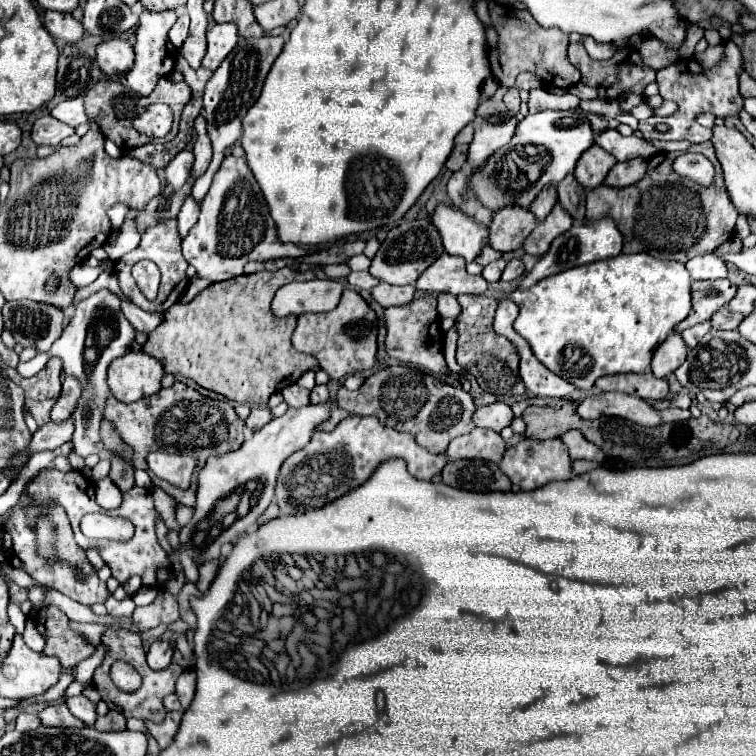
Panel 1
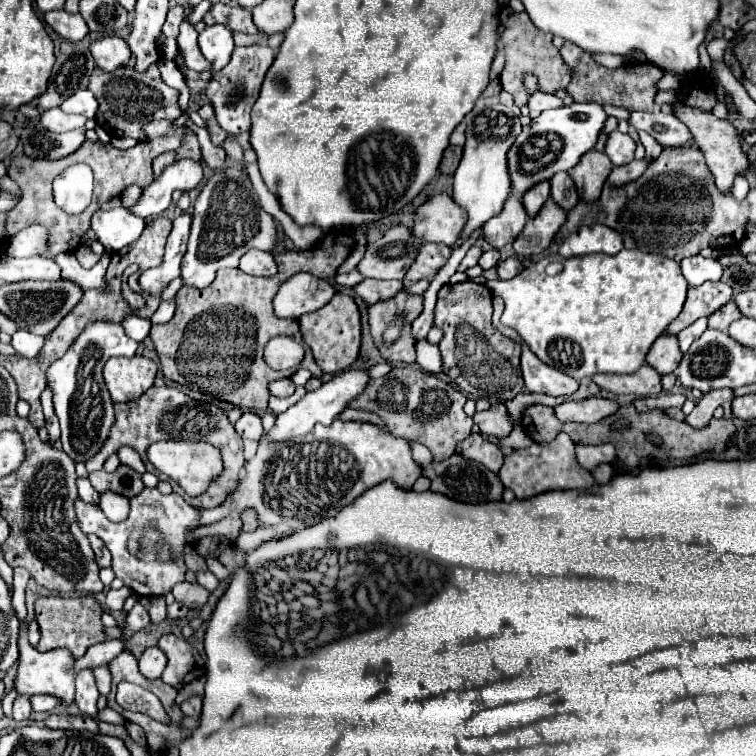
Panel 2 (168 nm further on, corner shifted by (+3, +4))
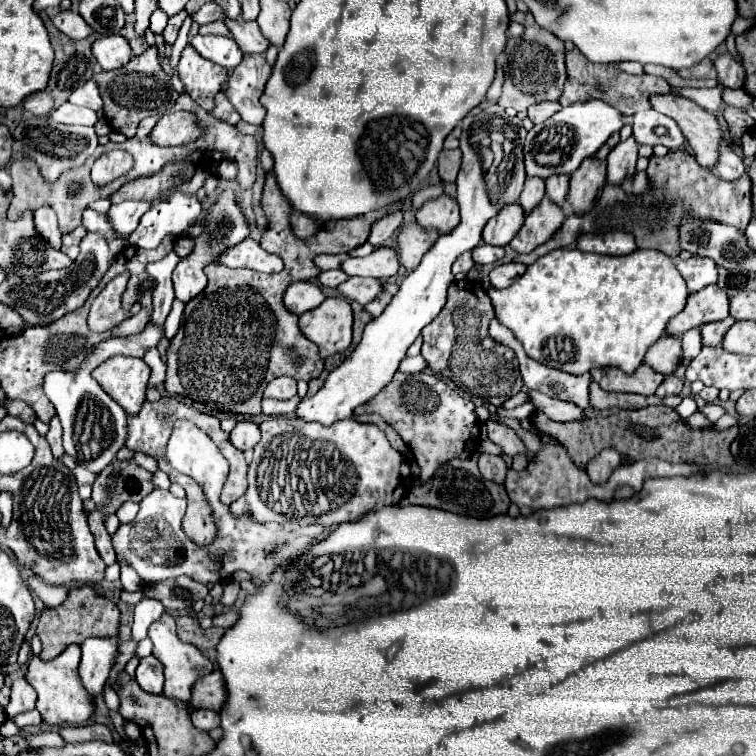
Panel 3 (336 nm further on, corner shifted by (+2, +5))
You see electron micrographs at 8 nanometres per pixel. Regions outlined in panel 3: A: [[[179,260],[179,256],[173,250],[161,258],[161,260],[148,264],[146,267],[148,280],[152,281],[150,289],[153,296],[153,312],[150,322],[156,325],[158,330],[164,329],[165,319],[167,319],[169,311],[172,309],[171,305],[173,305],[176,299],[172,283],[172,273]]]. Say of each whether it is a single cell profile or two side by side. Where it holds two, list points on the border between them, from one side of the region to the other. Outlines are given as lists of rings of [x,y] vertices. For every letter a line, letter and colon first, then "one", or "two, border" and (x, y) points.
A: one

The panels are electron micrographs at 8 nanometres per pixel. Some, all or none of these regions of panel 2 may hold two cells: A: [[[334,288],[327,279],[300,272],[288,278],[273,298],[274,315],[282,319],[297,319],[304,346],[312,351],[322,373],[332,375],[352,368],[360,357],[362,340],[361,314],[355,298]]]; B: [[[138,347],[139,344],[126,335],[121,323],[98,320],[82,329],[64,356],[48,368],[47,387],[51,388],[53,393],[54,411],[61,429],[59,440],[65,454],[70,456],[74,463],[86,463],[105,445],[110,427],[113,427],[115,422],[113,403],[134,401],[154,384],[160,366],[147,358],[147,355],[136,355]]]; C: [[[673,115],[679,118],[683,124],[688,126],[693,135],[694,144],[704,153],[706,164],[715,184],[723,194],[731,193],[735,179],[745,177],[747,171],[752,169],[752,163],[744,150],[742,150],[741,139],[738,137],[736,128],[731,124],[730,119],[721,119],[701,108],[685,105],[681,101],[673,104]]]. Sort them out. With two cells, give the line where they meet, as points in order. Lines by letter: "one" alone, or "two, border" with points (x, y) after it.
A: two, border (337, 293), (324, 305), (304, 313), (297, 319)
B: two, border (135, 355), (114, 355), (103, 365), (102, 376), (104, 385), (113, 402)
C: one

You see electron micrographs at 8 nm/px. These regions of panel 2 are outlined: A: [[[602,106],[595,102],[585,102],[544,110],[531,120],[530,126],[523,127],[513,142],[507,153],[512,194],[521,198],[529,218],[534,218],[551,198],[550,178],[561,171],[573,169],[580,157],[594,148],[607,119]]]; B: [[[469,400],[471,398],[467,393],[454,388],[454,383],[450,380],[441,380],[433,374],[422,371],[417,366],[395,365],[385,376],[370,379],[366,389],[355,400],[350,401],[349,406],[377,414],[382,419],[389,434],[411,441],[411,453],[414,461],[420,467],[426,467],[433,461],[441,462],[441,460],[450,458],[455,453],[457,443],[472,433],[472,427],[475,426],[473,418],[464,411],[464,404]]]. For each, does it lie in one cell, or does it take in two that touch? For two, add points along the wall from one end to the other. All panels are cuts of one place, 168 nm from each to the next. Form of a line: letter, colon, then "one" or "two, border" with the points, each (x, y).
A: two, border (549, 181), (538, 181), (521, 198)
B: two, border (411, 442), (422, 443), (432, 454), (433, 460)

